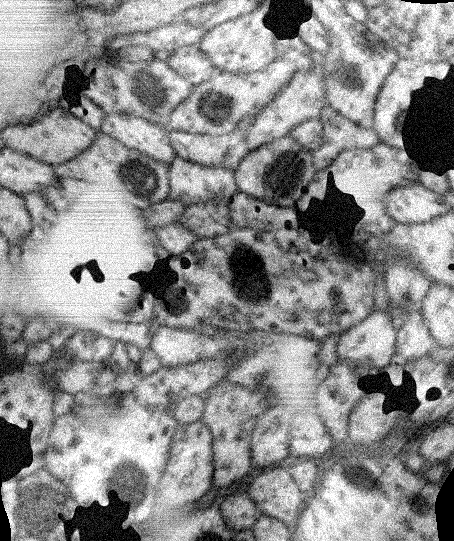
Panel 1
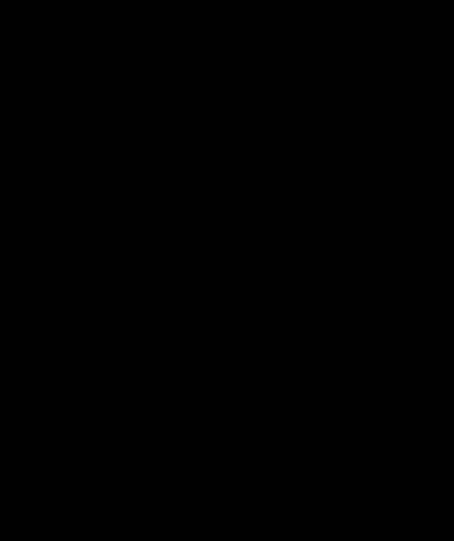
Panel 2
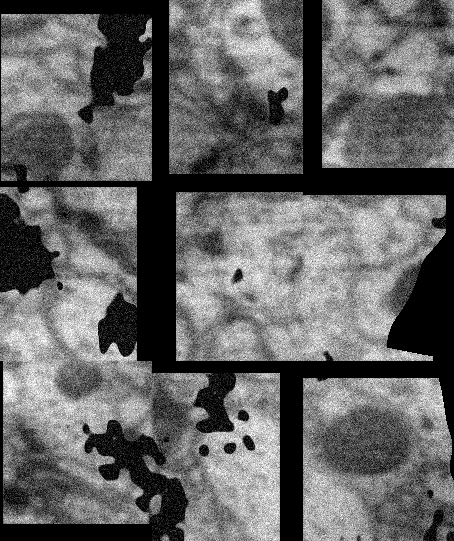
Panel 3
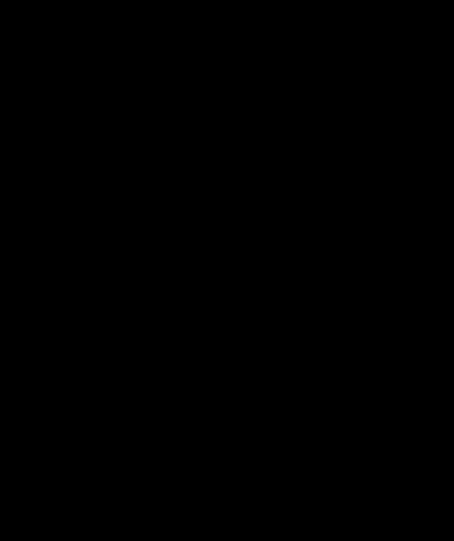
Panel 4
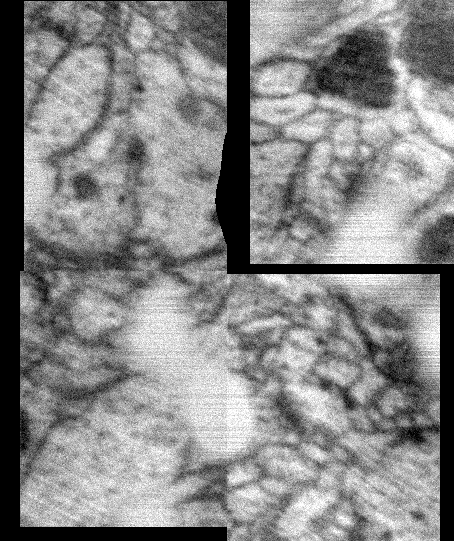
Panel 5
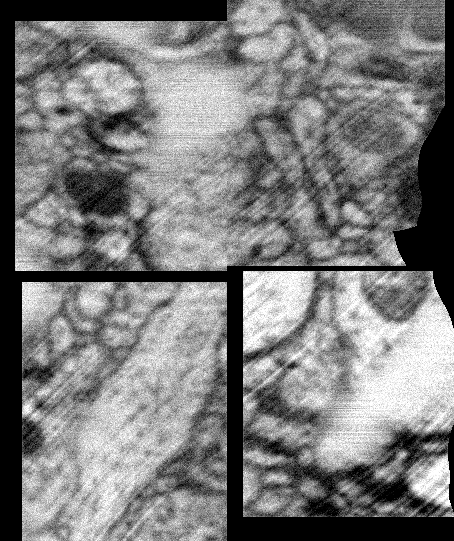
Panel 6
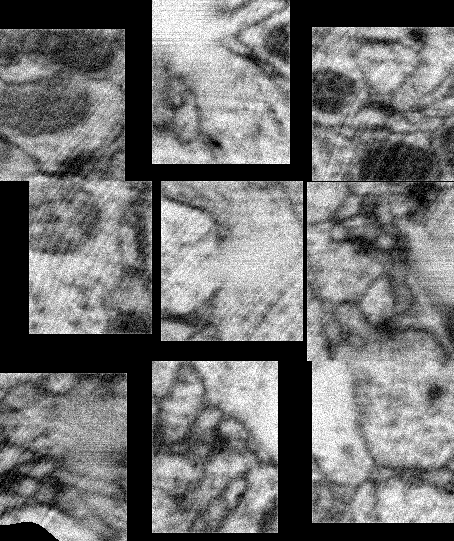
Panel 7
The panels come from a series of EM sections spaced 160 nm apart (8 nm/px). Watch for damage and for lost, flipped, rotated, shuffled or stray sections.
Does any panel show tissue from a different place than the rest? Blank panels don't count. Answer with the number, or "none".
1

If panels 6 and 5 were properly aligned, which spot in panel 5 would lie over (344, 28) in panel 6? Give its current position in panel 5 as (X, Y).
(391, 61)

